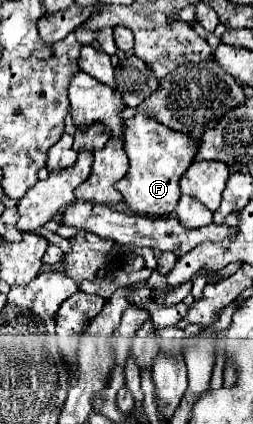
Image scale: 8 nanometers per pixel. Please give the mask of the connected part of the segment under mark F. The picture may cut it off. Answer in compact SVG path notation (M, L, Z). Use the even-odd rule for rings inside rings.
M137 115L133 119L125 121L125 151L129 155L131 167L127 175L117 183L117 189L121 191L125 203L135 211L143 215L169 215L173 213L181 191L179 191L179 179L187 171L187 167L193 163L199 139L187 137L185 133L177 133L159 121L153 121L147 115Z

